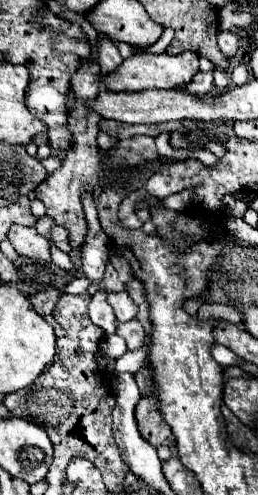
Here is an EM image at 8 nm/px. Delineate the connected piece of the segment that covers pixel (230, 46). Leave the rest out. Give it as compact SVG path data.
M218 32L218 46L220 46L220 50L222 52L226 52L226 56L234 56L236 54L236 50L238 50L238 38L232 34L232 32Z

